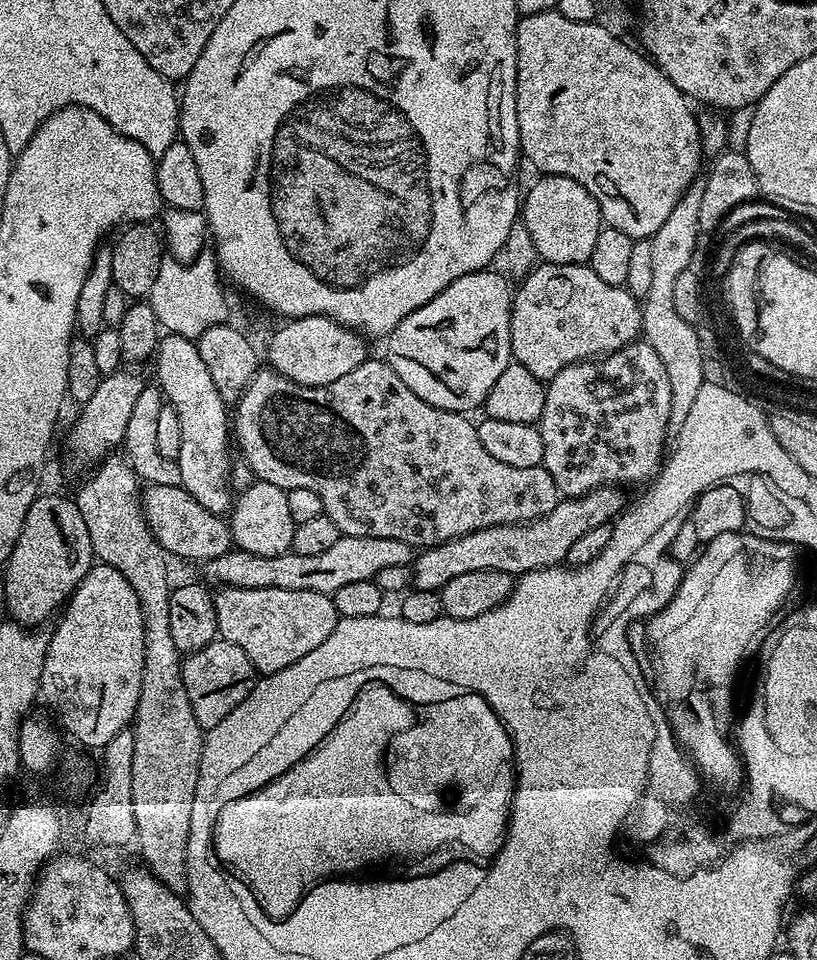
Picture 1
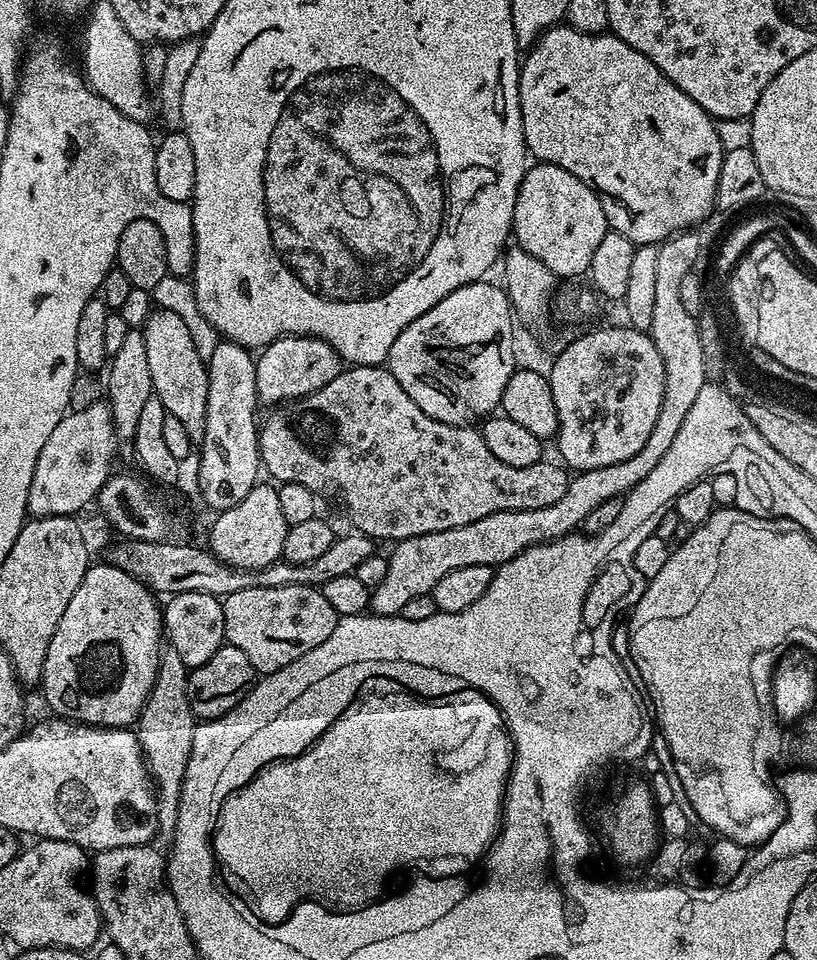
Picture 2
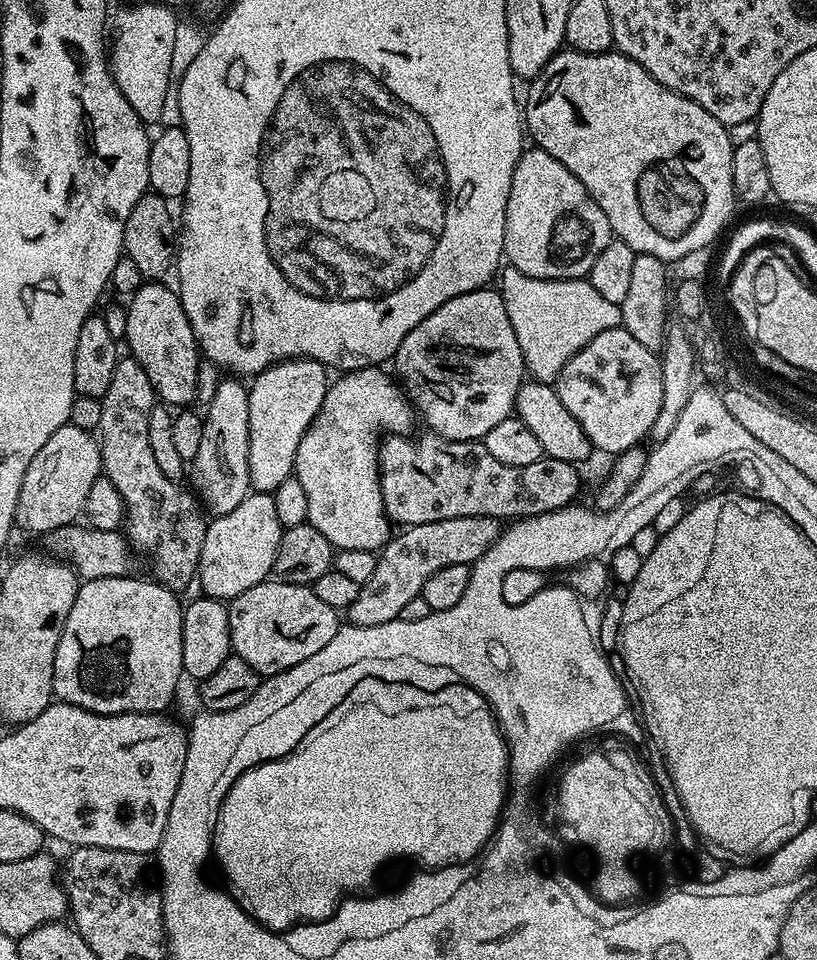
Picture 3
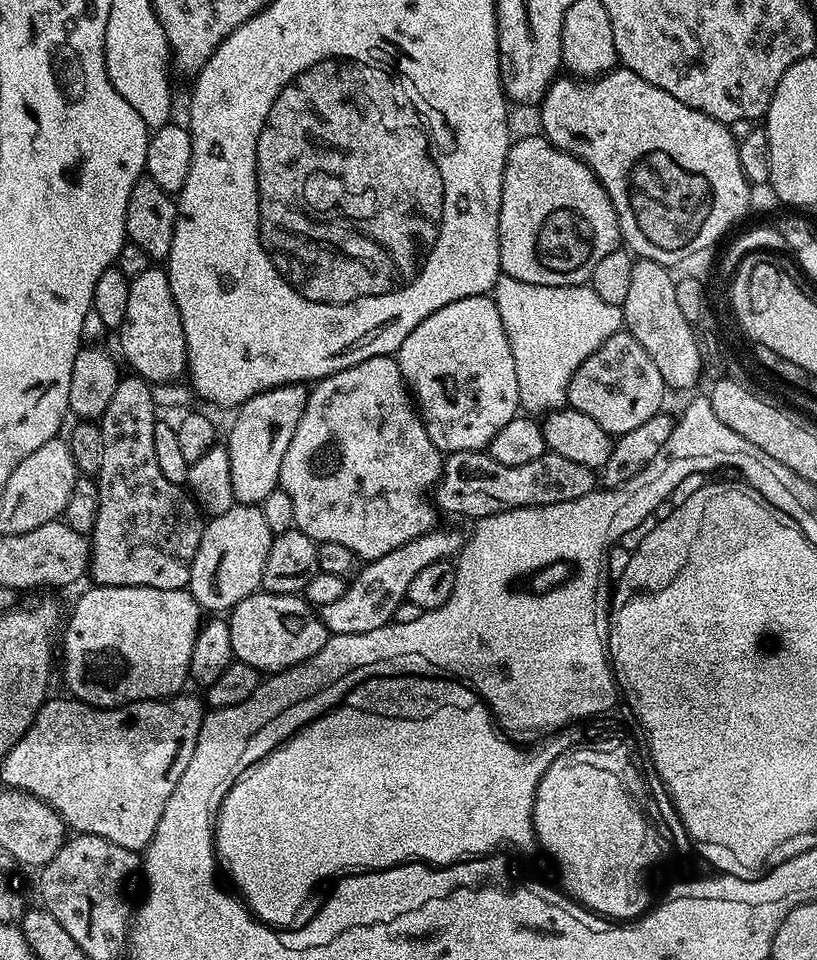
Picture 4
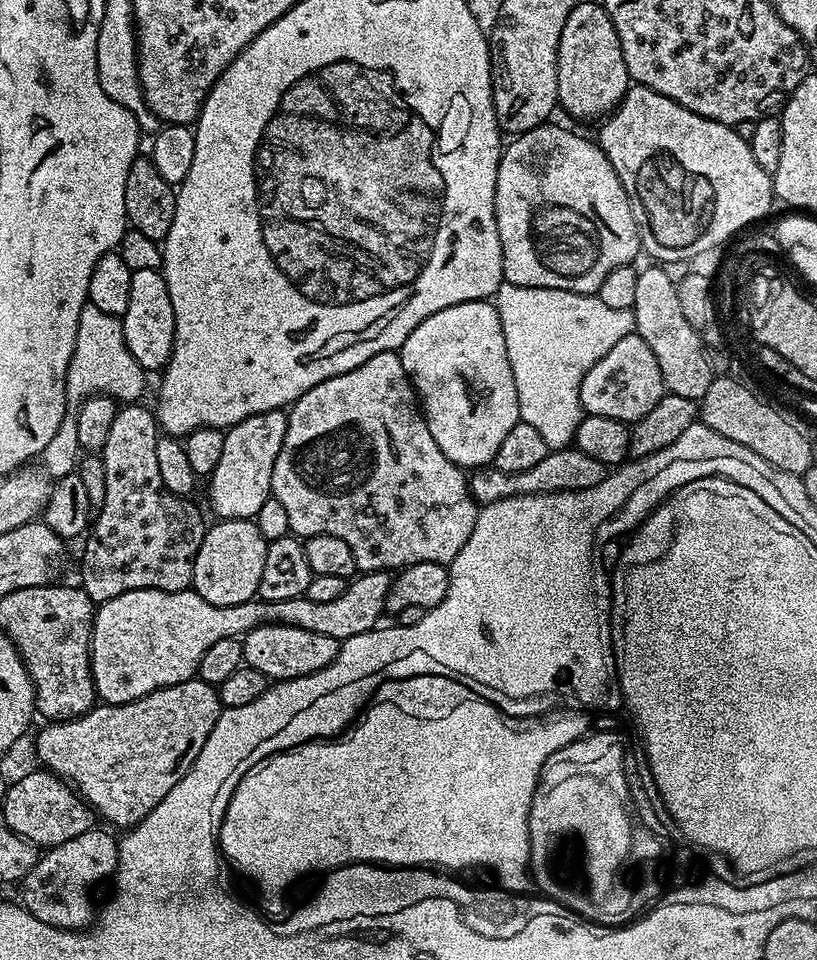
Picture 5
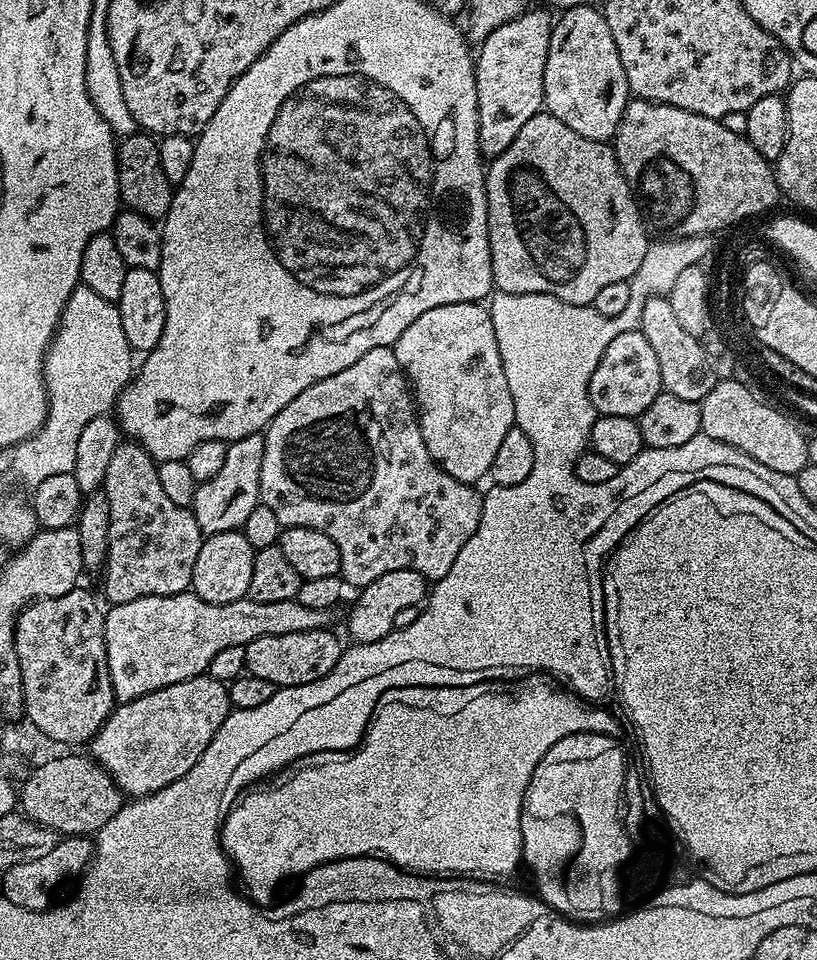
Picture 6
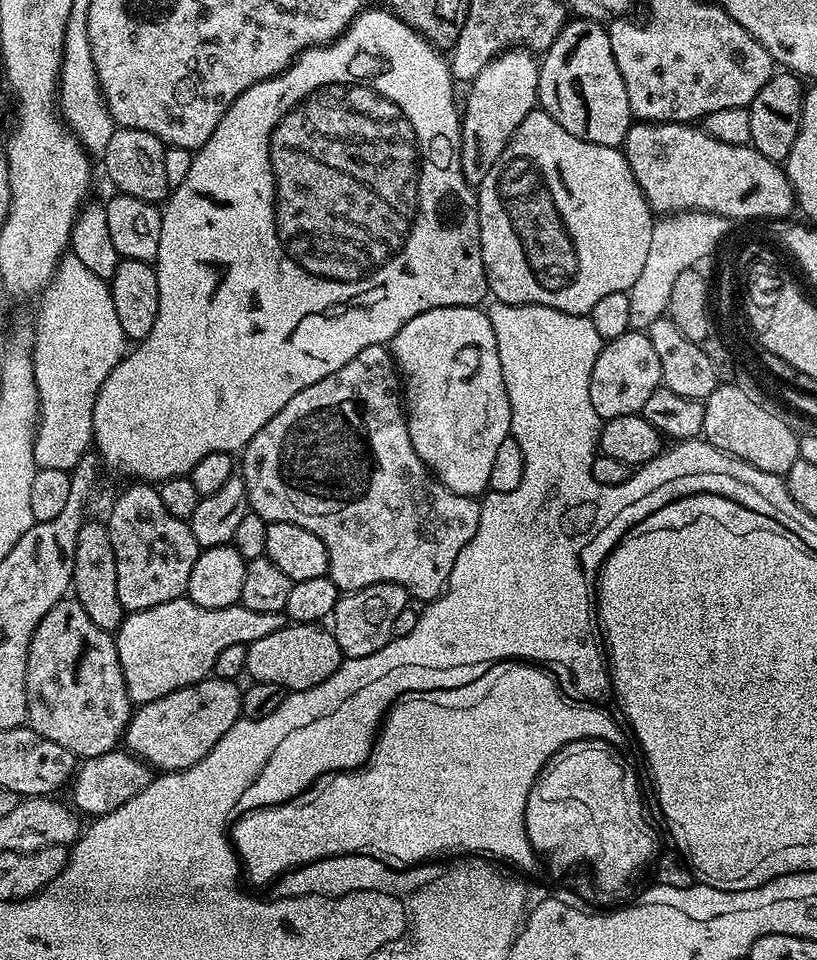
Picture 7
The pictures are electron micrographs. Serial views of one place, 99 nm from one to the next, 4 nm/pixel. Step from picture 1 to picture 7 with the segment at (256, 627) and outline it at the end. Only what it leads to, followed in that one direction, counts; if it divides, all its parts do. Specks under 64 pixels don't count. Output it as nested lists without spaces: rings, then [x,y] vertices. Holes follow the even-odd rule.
[[[285,623],[284,627],[248,644],[246,672],[253,681],[274,682],[288,692],[318,686],[338,670],[342,653],[331,631],[320,624]]]

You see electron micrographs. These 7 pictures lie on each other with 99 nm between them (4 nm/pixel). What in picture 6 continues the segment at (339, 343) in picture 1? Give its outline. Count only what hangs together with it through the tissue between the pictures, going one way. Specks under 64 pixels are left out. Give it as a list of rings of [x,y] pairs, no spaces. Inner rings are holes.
[[[259,432],[231,441],[226,450],[226,462],[222,462],[218,474],[197,483],[191,510],[205,537],[243,529],[250,510],[254,510],[254,506],[260,503],[263,449],[264,437]]]

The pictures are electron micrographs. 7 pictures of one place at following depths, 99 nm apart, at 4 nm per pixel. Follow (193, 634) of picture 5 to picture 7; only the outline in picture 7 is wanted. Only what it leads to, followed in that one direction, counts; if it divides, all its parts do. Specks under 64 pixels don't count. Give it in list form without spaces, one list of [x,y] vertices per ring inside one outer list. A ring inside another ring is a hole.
[[[187,598],[162,602],[162,606],[147,608],[141,612],[130,612],[114,633],[118,658],[126,678],[126,690],[133,705],[149,704],[174,690],[182,690],[197,684],[212,672],[214,662],[226,646],[251,642],[256,638],[266,638],[274,630],[284,627],[285,617],[281,613],[258,614],[258,610],[246,610],[240,603],[225,608],[203,608]]]

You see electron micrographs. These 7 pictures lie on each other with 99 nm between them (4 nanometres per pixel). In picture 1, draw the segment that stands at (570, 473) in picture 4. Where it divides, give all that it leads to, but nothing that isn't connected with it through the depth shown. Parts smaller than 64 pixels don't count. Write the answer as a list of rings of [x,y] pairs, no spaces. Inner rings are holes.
[[[369,358],[362,362],[350,374],[342,374],[335,382],[326,386],[302,386],[293,380],[279,376],[270,366],[260,366],[246,386],[240,399],[234,404],[234,440],[240,443],[240,452],[244,455],[243,463],[248,466],[256,480],[265,480],[274,486],[283,488],[301,488],[314,490],[318,498],[322,498],[324,515],[338,526],[340,533],[346,536],[365,536],[366,538],[398,538],[398,542],[406,542],[413,549],[423,550],[435,548],[442,542],[450,542],[459,536],[470,534],[474,530],[482,530],[499,524],[527,524],[542,514],[550,514],[554,506],[562,498],[558,486],[554,486],[554,478],[542,466],[506,466],[506,462],[498,462],[492,457],[486,446],[478,439],[478,430],[467,415],[442,410],[438,406],[430,406],[430,402],[422,402],[398,374],[383,359]]]

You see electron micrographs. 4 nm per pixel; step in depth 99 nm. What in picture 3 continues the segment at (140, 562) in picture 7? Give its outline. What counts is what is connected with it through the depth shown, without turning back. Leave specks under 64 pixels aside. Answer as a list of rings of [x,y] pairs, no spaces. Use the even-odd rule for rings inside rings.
[[[131,354],[119,357],[114,366],[114,378],[110,378],[110,390],[99,397],[102,406],[102,422],[98,425],[98,443],[100,445],[100,463],[103,475],[114,482],[118,494],[124,503],[124,523],[122,531],[128,537],[133,553],[142,555],[148,559],[152,567],[151,575],[164,587],[173,590],[181,590],[188,583],[197,579],[202,558],[202,542],[206,542],[206,530],[208,520],[206,512],[201,507],[200,501],[187,487],[181,486],[177,481],[166,478],[158,467],[158,461],[154,453],[150,451],[150,414],[157,407],[158,397],[150,386],[150,378],[146,378],[146,370],[138,366],[136,359]]]

